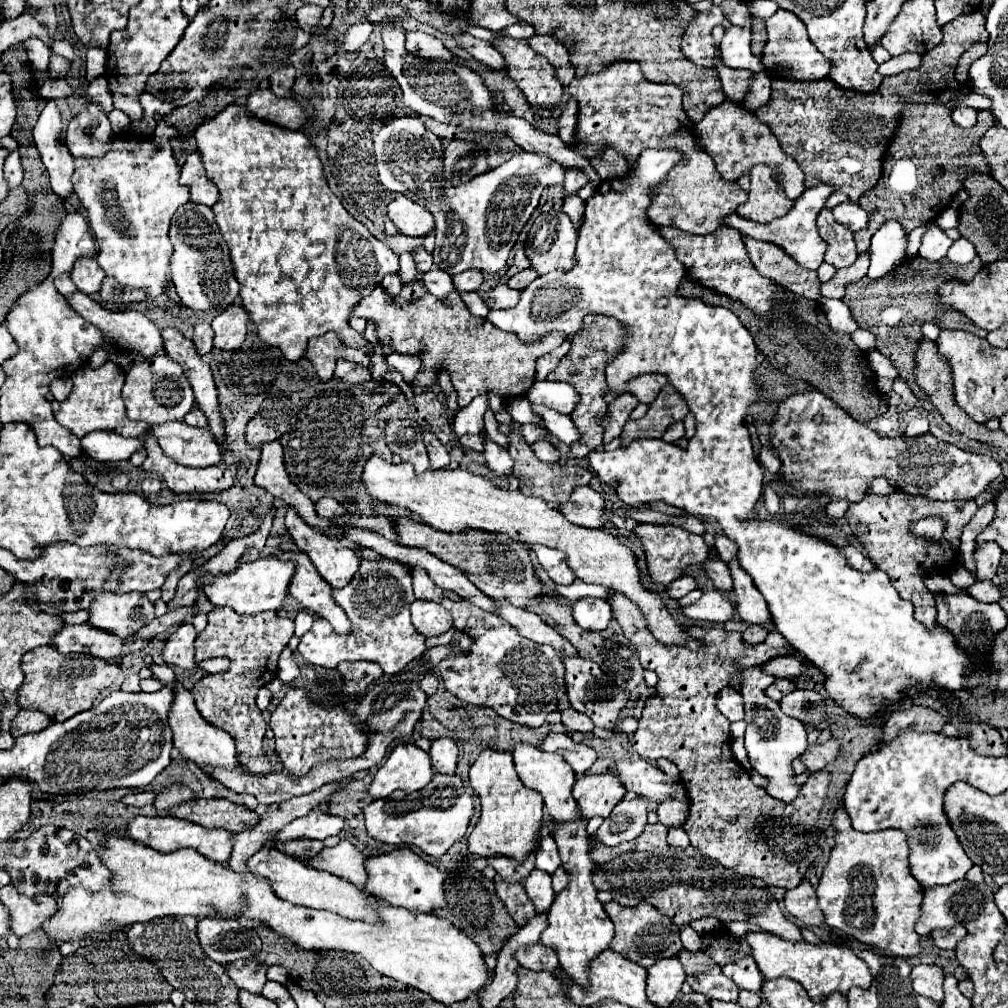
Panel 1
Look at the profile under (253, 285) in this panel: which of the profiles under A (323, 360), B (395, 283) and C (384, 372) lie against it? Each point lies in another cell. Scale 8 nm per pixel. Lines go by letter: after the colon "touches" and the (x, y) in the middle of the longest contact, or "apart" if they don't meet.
A: touches (338, 338)
B: touches (387, 274)
C: touches (367, 341)

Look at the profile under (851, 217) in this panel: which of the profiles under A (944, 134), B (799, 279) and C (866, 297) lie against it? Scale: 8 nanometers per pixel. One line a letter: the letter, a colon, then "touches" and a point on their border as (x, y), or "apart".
A: touches (866, 212)
B: apart
C: apart

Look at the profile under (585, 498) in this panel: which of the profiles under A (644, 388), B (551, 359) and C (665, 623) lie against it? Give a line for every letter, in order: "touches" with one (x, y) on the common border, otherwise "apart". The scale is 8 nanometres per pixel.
A: apart
B: apart
C: touches (577, 524)

